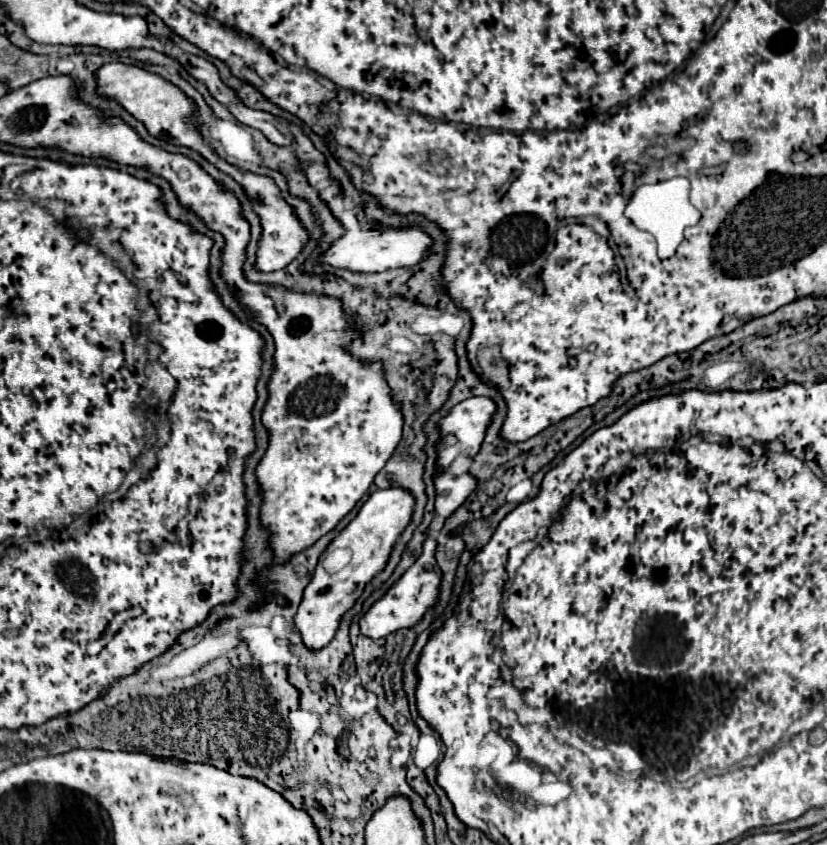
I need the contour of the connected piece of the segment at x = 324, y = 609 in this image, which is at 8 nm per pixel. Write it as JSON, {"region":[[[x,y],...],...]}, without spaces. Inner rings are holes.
{"region":[[[403,488],[377,490],[367,498],[367,502],[361,506],[357,516],[327,546],[327,550],[323,552],[323,556],[321,556],[321,560],[319,560],[319,564],[317,564],[305,592],[303,592],[303,600],[301,600],[299,610],[295,614],[295,628],[301,634],[303,644],[309,650],[321,650],[323,646],[327,646],[333,640],[333,636],[335,636],[335,632],[339,628],[341,616],[361,596],[363,586],[375,574],[379,574],[385,568],[397,538],[401,536],[401,532],[405,530],[405,526],[411,520],[413,506],[415,506],[413,496]],[[335,548],[349,548],[353,556],[351,556],[351,562],[343,570],[327,572],[323,568],[323,558],[327,556],[329,550],[335,550]]]}

